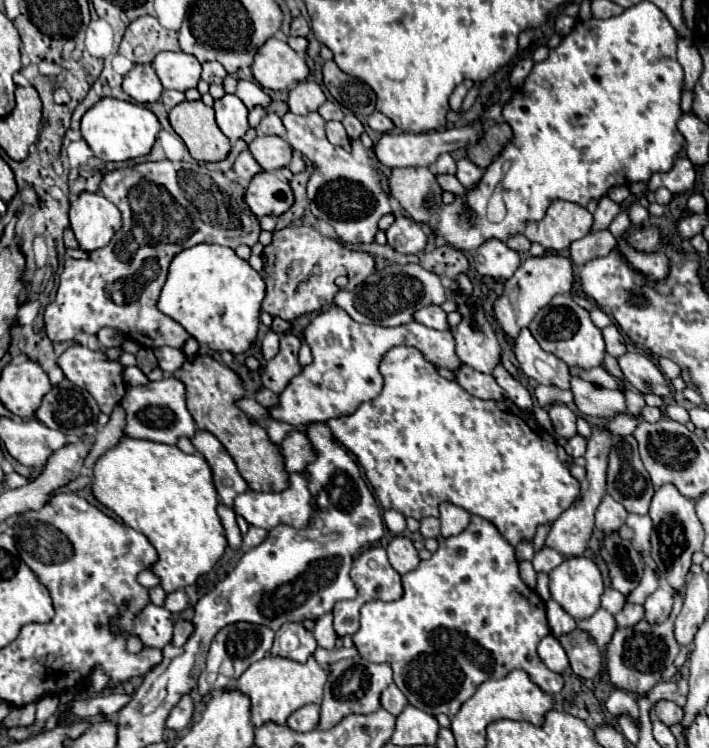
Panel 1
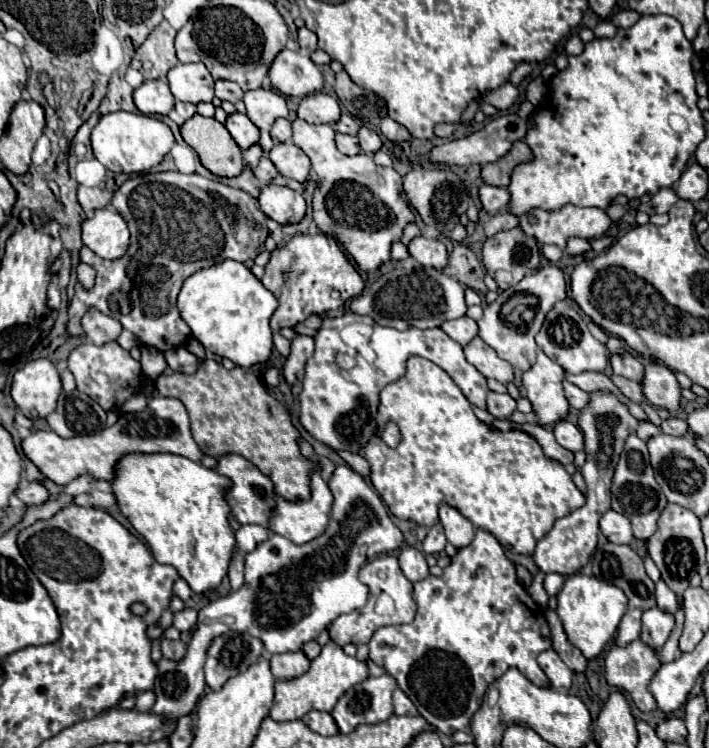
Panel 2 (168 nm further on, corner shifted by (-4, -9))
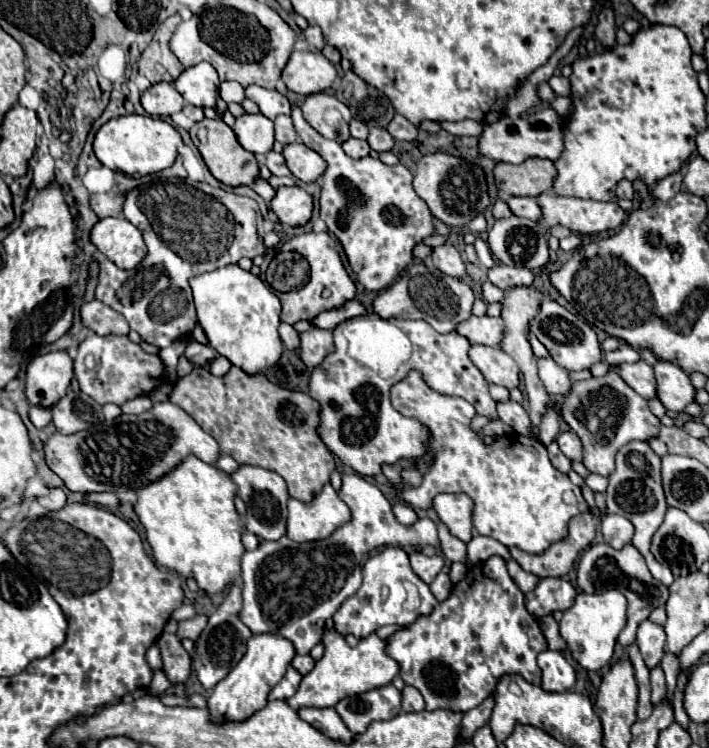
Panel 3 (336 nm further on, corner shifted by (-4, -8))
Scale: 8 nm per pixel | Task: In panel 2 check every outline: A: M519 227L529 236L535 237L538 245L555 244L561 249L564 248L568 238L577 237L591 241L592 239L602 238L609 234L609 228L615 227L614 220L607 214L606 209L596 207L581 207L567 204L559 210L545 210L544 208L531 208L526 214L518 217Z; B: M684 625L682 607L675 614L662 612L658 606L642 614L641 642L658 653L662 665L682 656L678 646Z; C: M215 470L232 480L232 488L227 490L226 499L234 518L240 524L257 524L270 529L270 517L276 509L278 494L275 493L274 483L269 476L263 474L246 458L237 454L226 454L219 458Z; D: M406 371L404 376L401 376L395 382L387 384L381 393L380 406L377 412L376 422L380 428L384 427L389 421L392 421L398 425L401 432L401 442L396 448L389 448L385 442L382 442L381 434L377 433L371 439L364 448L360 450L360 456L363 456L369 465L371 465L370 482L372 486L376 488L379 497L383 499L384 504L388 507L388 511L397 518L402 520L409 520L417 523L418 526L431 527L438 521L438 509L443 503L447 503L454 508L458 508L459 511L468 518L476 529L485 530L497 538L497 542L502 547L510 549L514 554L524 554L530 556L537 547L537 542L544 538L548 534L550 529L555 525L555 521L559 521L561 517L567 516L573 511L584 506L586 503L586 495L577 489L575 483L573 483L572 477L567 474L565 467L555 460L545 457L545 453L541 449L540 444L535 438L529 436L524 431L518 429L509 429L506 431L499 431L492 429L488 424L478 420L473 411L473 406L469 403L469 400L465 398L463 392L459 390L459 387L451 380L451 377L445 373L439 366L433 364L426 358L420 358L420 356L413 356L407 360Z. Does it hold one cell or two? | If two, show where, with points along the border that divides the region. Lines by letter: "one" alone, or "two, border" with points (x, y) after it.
A: one
B: two, border (674, 614), (674, 626), (658, 652)
C: one
D: one

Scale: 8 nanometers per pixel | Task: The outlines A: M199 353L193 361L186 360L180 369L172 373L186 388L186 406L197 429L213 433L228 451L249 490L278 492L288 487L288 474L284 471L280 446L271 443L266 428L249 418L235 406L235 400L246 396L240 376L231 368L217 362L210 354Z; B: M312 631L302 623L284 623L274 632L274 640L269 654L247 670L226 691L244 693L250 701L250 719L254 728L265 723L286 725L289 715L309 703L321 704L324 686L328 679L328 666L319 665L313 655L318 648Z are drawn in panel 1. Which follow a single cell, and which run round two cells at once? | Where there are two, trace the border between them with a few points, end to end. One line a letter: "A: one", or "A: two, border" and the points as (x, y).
A: one
B: two, border (269, 654), (284, 656), (299, 662), (305, 662), (312, 656)

